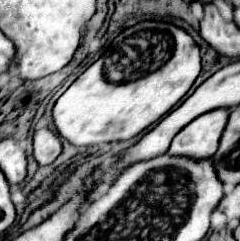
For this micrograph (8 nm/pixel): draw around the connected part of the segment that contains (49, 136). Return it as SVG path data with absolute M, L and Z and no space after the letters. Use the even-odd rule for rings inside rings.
M38 129L34 133L34 159L38 165L50 165L62 151L60 137L50 129Z

